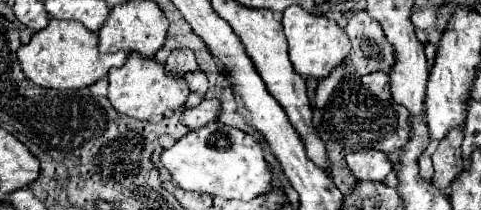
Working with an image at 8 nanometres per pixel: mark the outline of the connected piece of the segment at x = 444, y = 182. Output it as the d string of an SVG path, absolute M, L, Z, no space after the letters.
M454 127L450 133L440 139L432 151L432 161L434 161L434 179L438 181L438 189L448 191L448 181L456 177L456 173L462 167L462 157L460 157L460 143L464 139L464 127Z

